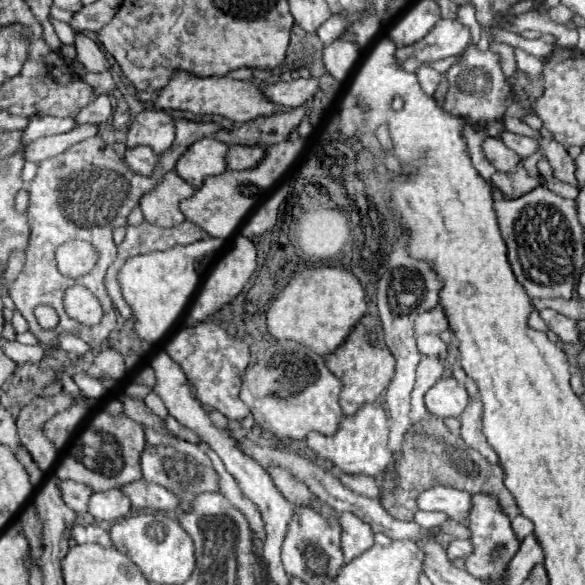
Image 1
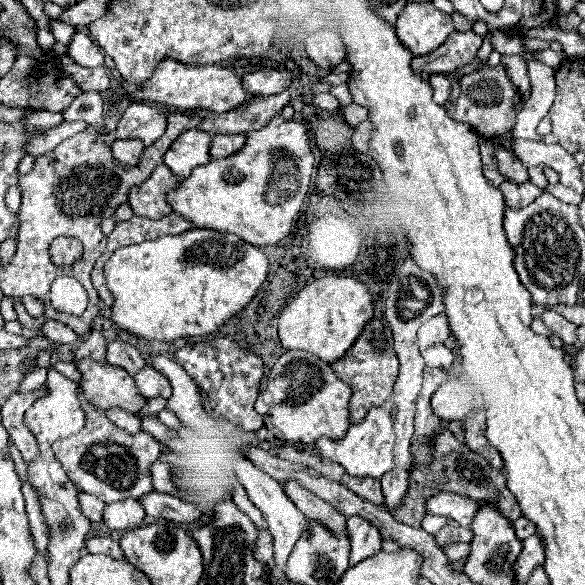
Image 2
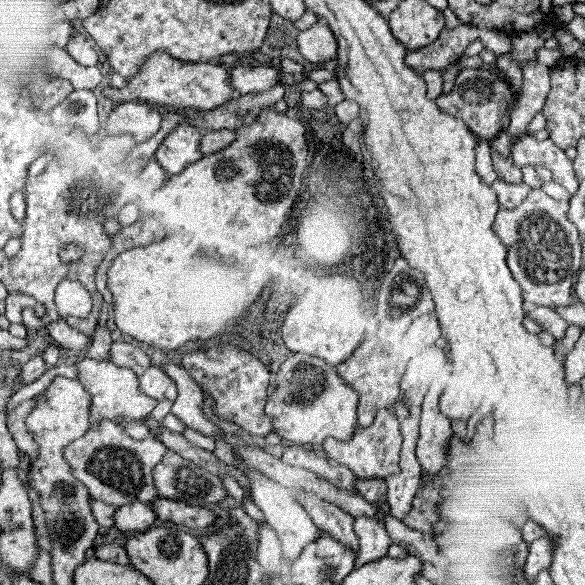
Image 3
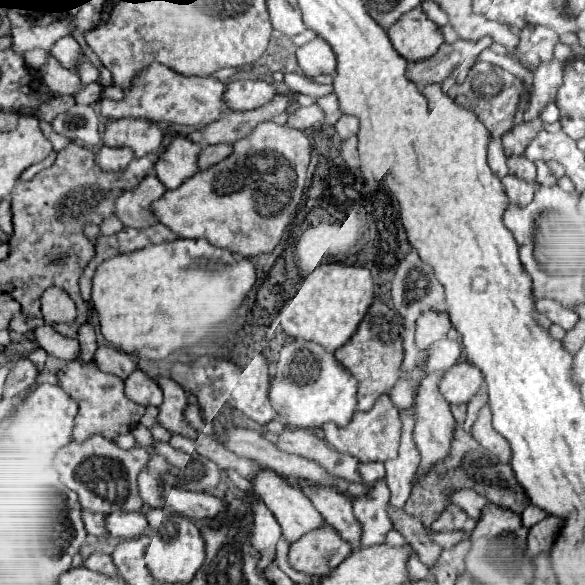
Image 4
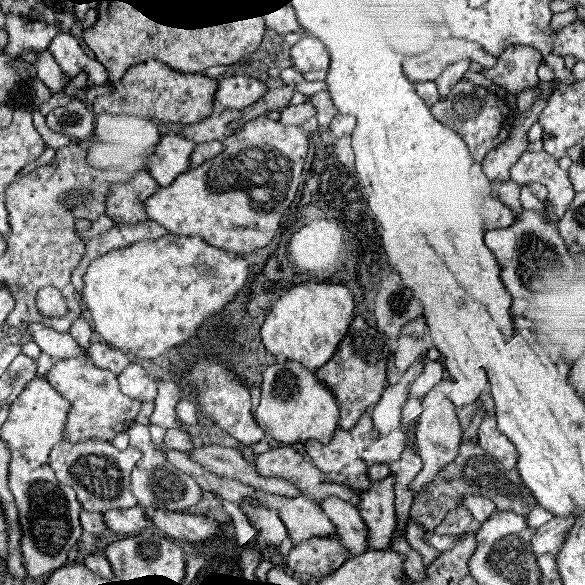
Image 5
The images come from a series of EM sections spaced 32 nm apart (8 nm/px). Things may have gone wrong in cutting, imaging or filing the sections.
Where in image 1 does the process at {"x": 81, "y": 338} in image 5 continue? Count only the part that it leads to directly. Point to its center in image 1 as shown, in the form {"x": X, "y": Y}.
{"x": 110, "y": 364}

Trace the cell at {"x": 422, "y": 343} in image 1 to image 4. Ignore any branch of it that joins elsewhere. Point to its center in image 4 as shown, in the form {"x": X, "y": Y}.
{"x": 444, "y": 355}

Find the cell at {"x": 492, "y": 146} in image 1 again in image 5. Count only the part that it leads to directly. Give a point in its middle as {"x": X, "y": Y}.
{"x": 508, "y": 192}

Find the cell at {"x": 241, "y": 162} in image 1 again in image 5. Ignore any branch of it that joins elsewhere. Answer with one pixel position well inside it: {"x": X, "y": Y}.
{"x": 204, "y": 152}

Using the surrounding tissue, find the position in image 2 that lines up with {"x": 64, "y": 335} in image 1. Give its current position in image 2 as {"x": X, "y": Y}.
{"x": 52, "y": 325}

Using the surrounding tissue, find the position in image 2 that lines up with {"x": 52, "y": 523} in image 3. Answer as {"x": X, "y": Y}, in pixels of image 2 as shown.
{"x": 45, "y": 519}

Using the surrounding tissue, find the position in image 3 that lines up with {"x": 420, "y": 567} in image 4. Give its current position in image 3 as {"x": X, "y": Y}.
{"x": 421, "y": 582}

